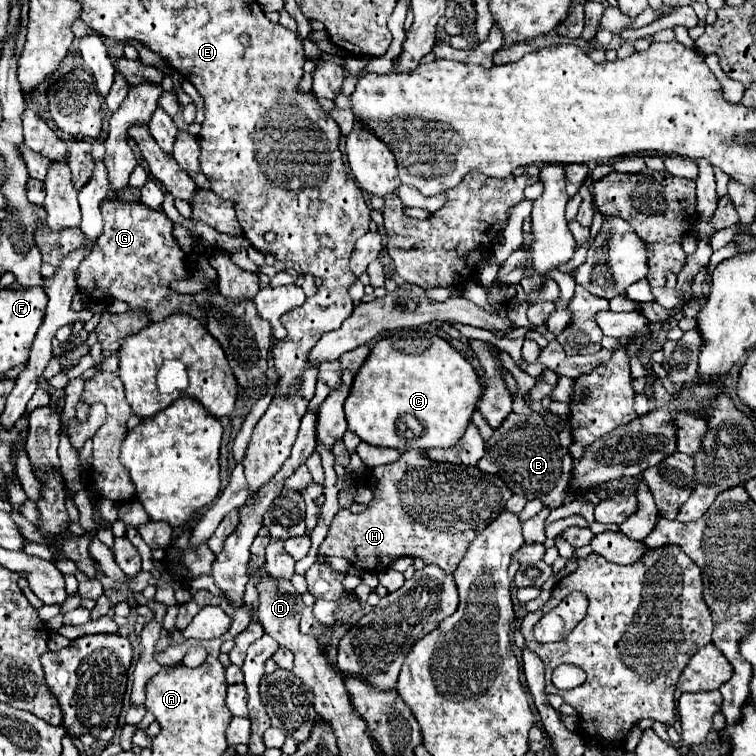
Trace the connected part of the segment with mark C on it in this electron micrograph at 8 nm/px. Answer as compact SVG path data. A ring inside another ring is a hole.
M401 332L401 334L395 334L395 336L389 336L389 338L381 338L373 350L369 352L367 360L363 362L363 368L357 372L355 380L353 380L353 386L351 386L351 392L345 400L345 416L347 416L347 424L349 424L349 430L355 432L363 442L371 444L371 446L385 446L385 448L397 448L401 452L405 450L431 450L431 448L451 448L459 442L459 438L463 436L469 420L471 420L471 414L473 410L477 408L477 400L481 396L481 384L477 380L477 374L473 370L473 366L451 346L447 344L443 338L439 338L437 334L429 334L429 332L423 332L421 336L417 332Z

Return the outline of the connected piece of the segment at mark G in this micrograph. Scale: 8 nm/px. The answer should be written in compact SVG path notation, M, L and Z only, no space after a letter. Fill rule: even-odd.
M117 198L117 200L103 200L101 214L105 220L103 234L95 240L93 252L89 252L89 256L81 262L81 268L77 270L77 288L81 296L87 300L97 300L97 302L101 302L103 298L123 300L127 302L129 310L145 308L147 318L151 322L161 322L175 312L183 312L197 318L201 324L207 324L205 310L195 302L195 298L191 294L179 294L171 290L169 286L175 280L191 278L191 272L187 270L187 254L181 250L173 234L173 222L165 216L165 212L153 210L141 202L123 202L121 198Z

